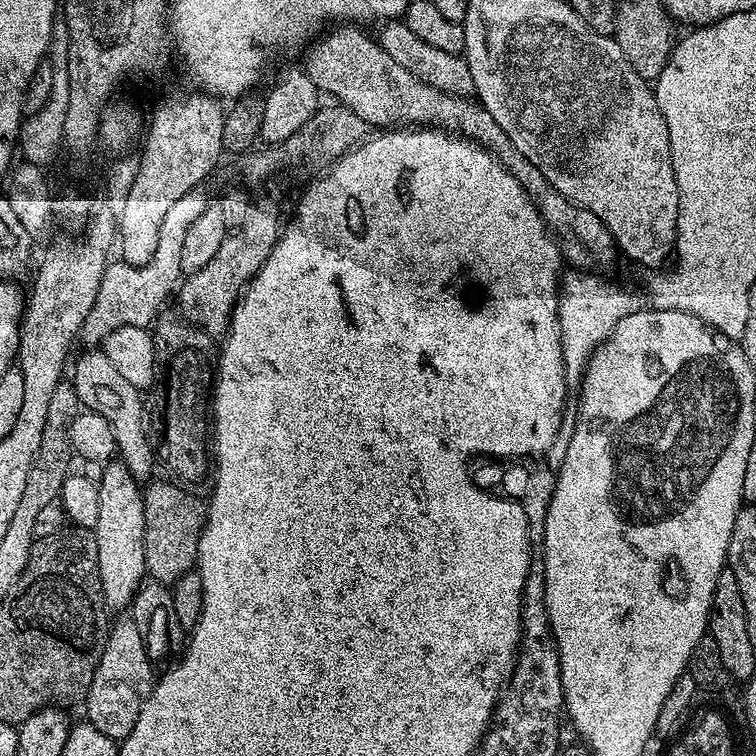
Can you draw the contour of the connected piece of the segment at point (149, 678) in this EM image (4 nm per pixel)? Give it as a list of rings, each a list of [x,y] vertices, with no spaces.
[[[132,618],[120,620],[115,624],[116,621],[107,629],[104,649],[88,687],[86,720],[87,723],[102,729],[111,740],[119,742],[130,734],[144,697],[152,690],[154,675],[152,676],[153,661],[145,645],[145,633],[141,625]]]

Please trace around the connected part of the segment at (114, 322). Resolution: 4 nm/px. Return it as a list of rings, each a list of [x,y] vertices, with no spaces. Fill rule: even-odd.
[[[203,187],[191,188],[189,192],[186,194],[182,194],[182,198],[178,198],[178,202],[174,202],[174,206],[170,206],[170,211],[166,214],[166,219],[162,222],[162,230],[158,230],[158,246],[157,249],[154,250],[154,256],[150,258],[148,262],[143,264],[142,266],[134,266],[133,264],[127,264],[123,258],[117,259],[116,261],[109,263],[109,266],[106,271],[102,274],[102,286],[98,286],[98,296],[94,298],[94,306],[90,306],[90,314],[86,314],[86,318],[84,319],[84,327],[82,329],[82,340],[85,340],[85,345],[88,346],[96,346],[99,345],[102,341],[105,340],[106,337],[109,336],[111,332],[114,330],[118,330],[122,326],[138,326],[139,328],[148,328],[149,325],[153,323],[161,315],[162,309],[160,307],[164,304],[164,299],[167,298],[171,292],[175,293],[177,291],[178,285],[182,280],[182,273],[180,270],[180,255],[182,254],[182,238],[186,238],[186,230],[190,230],[190,225],[198,218],[200,214],[202,214],[202,210],[204,209],[206,203],[206,197],[204,197],[205,189]]]

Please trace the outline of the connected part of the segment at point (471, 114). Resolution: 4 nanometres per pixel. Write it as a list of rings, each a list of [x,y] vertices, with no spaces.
[[[336,26],[333,28],[336,29],[333,32],[326,33],[316,45],[313,43],[303,53],[303,55],[305,54],[304,61],[302,61],[304,73],[313,80],[317,89],[323,90],[325,93],[328,91],[332,95],[330,97],[333,101],[344,104],[354,114],[358,114],[368,126],[380,124],[376,126],[427,126],[439,128],[457,136],[463,136],[465,140],[479,144],[487,152],[491,152],[507,172],[514,174],[514,178],[518,178],[518,182],[524,187],[526,194],[536,203],[536,209],[539,210],[540,217],[544,219],[548,231],[556,237],[560,245],[563,259],[567,263],[569,260],[572,263],[569,265],[573,269],[604,270],[604,267],[615,256],[618,256],[616,241],[612,239],[612,235],[609,234],[608,228],[602,221],[590,210],[579,208],[573,200],[567,200],[565,196],[558,194],[558,190],[554,190],[550,186],[550,182],[542,174],[542,170],[538,170],[538,166],[534,166],[534,162],[530,162],[516,149],[514,142],[506,134],[506,130],[502,130],[502,126],[498,126],[498,122],[494,122],[490,110],[486,110],[486,106],[481,104],[479,100],[467,96],[446,94],[442,90],[422,82],[422,78],[414,78],[414,74],[410,74],[410,70],[406,70],[406,66],[398,66],[398,62],[394,62],[394,58],[390,58],[390,54],[386,54],[386,50],[382,50],[379,39],[372,37],[371,40],[366,33],[359,32],[356,29],[359,27]]]

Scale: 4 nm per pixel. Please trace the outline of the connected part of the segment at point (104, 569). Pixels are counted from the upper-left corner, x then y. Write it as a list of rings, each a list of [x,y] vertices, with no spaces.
[[[119,459],[103,465],[98,475],[98,522],[94,529],[98,546],[98,574],[109,609],[127,609],[140,591],[146,576],[144,567],[144,498],[141,485]]]

